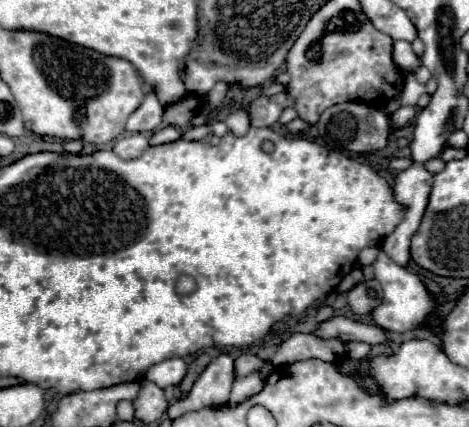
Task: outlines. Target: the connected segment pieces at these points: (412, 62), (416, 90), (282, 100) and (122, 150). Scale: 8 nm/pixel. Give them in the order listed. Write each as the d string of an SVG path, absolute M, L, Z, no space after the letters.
M397 40L393 44L393 60L401 70L407 70L407 72L415 72L421 66L419 56L413 52L411 44L405 40Z
M410 74L409 78L406 79L401 96L389 100L389 102L387 102L387 104L382 108L382 111L385 114L391 114L402 106L416 106L421 95L424 93L433 94L436 88L436 78L431 78L429 84L422 85L416 82L414 74Z
M281 92L275 96L259 96L249 104L249 118L251 118L251 126L263 128L263 126L271 126L279 120L279 114L283 112L283 108L293 106L293 100Z
M131 134L131 136L119 138L115 142L115 146L113 146L113 152L117 156L121 156L123 160L133 160L133 158L141 156L147 146L149 146L147 136L143 136L143 134Z

